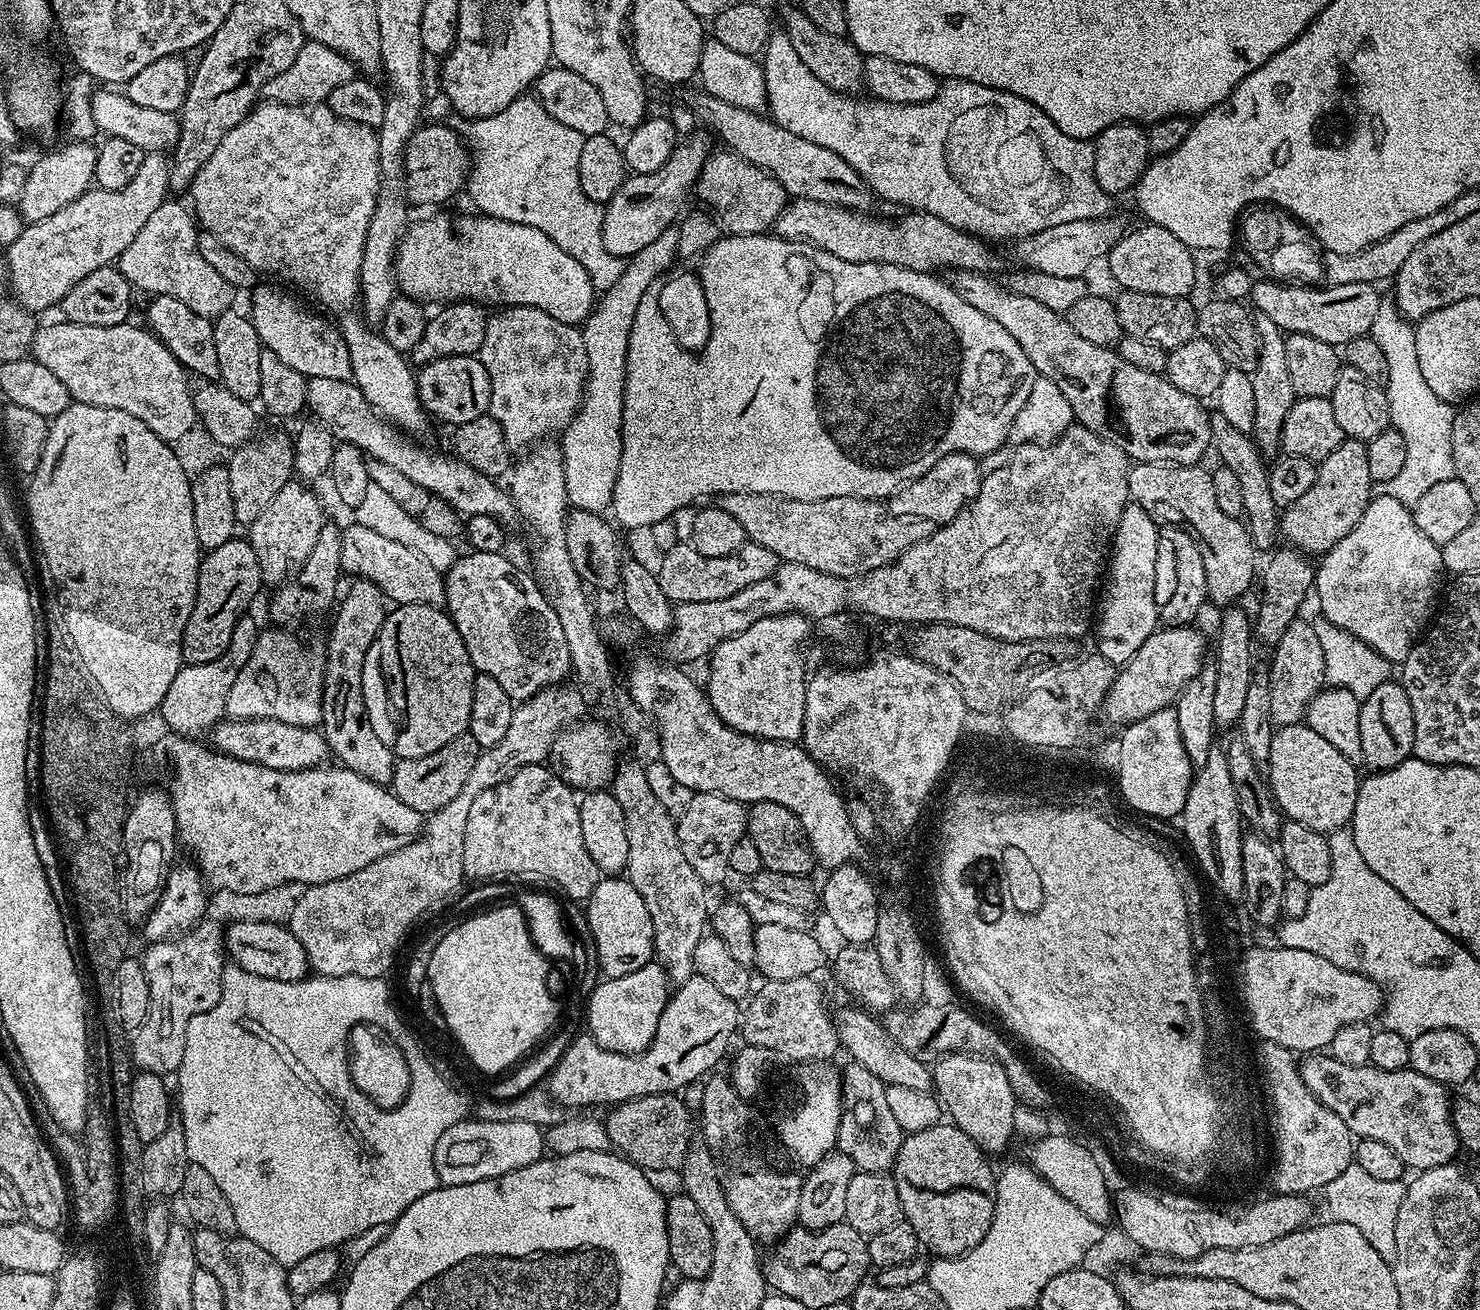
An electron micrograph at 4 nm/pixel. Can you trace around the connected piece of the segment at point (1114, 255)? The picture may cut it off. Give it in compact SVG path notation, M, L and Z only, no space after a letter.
M1141 223L1141 228L1125 231L1106 257L1108 272L1121 289L1155 296L1191 297L1196 284L1196 260L1193 249L1186 247L1170 230L1157 224Z

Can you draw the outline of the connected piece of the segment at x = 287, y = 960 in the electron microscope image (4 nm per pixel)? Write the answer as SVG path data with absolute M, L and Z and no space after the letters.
M236 920L232 925L227 925L224 947L231 963L250 974L278 982L305 979L310 972L306 950L302 950L302 942L294 938L292 929L280 924L272 920Z

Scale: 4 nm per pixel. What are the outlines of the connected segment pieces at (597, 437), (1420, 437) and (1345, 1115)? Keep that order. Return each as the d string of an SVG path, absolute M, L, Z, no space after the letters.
M679 227L667 228L654 238L654 242L638 250L638 254L627 257L622 278L618 278L618 282L597 299L591 316L580 328L582 342L586 346L588 377L580 410L562 433L568 502L573 509L604 514L612 507L612 495L622 462L622 410L630 328L634 326L634 316L646 290L653 287L654 282L659 281L668 272L667 268L678 260L679 237Z
M1381 299L1370 335L1374 338L1374 342L1378 342L1378 347L1382 349L1382 354L1386 358L1386 363L1390 365L1390 378L1386 385L1388 419L1391 427L1400 432L1406 444L1406 462L1403 463L1402 470L1390 481L1379 485L1378 492L1381 496L1398 498L1398 502L1415 506L1418 498L1422 498L1422 494L1426 494L1426 490L1430 490L1430 486L1438 486L1438 482L1446 482L1456 475L1452 457L1452 423L1456 412L1449 401L1438 398L1438 394L1434 394L1434 390L1430 390L1430 386L1426 386L1426 378L1422 378L1422 370L1418 370L1415 327L1405 320L1401 312L1396 309L1395 299Z
M1308 1054L1299 1061L1302 1082L1352 1132L1353 1137L1374 1142L1386 1142L1409 1169L1423 1170L1451 1164L1461 1151L1456 1136L1454 1104L1448 1101L1449 1089L1418 1074L1411 1068L1397 1072L1378 1070L1368 1064L1346 1066L1331 1054Z

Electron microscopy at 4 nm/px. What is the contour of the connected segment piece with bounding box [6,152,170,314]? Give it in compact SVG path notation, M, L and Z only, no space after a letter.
M163 152L145 155L134 179L122 190L102 190L91 187L70 206L62 206L42 222L25 224L22 234L7 245L7 283L12 283L11 295L23 308L41 314L47 308L59 305L86 274L115 265L121 254L138 238L138 230L146 226L150 214L169 199L168 178L170 160Z

